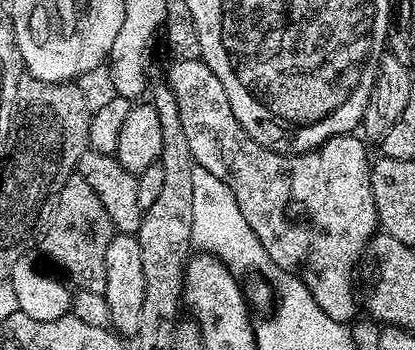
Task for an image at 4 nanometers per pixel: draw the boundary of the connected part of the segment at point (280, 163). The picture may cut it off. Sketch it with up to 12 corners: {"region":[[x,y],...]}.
{"region":[[202,60],[165,81],[195,165],[344,324],[377,233],[368,143],[257,144]]}

